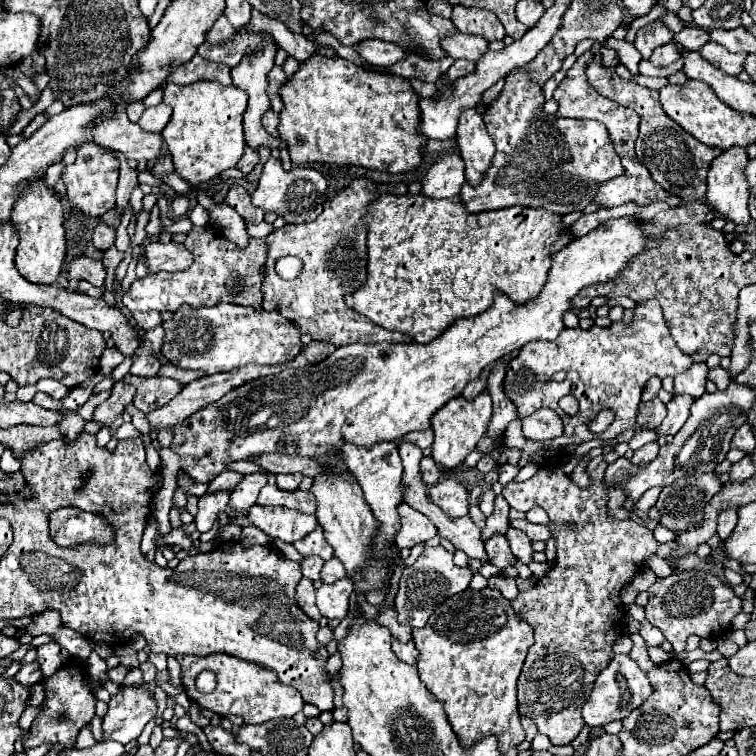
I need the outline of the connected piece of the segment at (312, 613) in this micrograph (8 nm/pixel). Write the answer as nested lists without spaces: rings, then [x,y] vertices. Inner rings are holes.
[[[302,578],[296,586],[296,604],[302,608],[302,612],[306,612],[308,618],[312,618],[314,622],[318,622],[322,618],[322,614],[316,608],[316,596],[314,596],[314,586],[310,580]]]

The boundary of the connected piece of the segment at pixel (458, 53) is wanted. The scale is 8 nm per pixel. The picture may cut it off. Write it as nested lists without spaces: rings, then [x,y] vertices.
[[[454,32],[454,36],[446,36],[446,40],[442,40],[442,50],[446,50],[446,54],[452,58],[464,58],[464,60],[478,62],[482,54],[486,54],[488,42],[482,40],[482,36]]]

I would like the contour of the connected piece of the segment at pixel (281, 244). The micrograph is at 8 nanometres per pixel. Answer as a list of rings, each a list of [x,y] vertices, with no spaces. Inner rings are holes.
[[[356,178],[346,190],[338,192],[336,196],[332,196],[326,204],[324,204],[324,212],[318,216],[318,220],[310,222],[310,224],[286,224],[280,230],[274,230],[266,242],[268,242],[268,262],[266,262],[266,278],[262,284],[262,292],[264,292],[264,302],[262,308],[264,310],[274,310],[280,316],[284,316],[286,320],[290,320],[292,324],[296,324],[296,328],[302,334],[310,334],[314,340],[324,340],[324,342],[332,342],[334,346],[346,346],[352,342],[364,342],[364,344],[376,344],[376,342],[412,342],[412,336],[406,336],[402,332],[390,332],[384,330],[380,326],[376,326],[372,320],[360,316],[358,312],[354,312],[352,308],[346,306],[344,296],[350,292],[356,292],[358,288],[362,288],[366,284],[366,208],[378,200],[378,196],[374,196],[372,190],[372,182],[368,178]],[[282,256],[296,256],[302,260],[302,270],[298,274],[298,278],[294,280],[284,280],[274,272],[276,260]]]

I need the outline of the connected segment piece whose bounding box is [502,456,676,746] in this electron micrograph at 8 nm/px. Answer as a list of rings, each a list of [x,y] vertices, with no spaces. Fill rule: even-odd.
[[[602,456],[594,458],[588,464],[590,486],[586,488],[578,488],[560,468],[544,466],[530,480],[520,484],[510,482],[502,490],[502,496],[506,498],[510,508],[528,512],[534,506],[542,506],[550,518],[550,524],[554,524],[550,526],[550,532],[556,540],[556,564],[542,580],[536,582],[534,590],[520,592],[518,598],[512,602],[518,616],[534,628],[536,638],[536,642],[528,650],[522,674],[518,678],[518,708],[520,714],[528,716],[538,726],[538,732],[546,734],[554,746],[570,744],[578,736],[584,726],[580,708],[588,700],[596,676],[614,658],[612,644],[624,632],[624,604],[618,600],[620,590],[630,584],[636,568],[642,566],[646,558],[650,558],[652,554],[666,556],[672,554],[676,548],[674,542],[670,542],[670,546],[658,544],[646,526],[634,520],[618,520],[608,514],[608,488],[604,482],[606,466],[608,464],[602,460]]]

